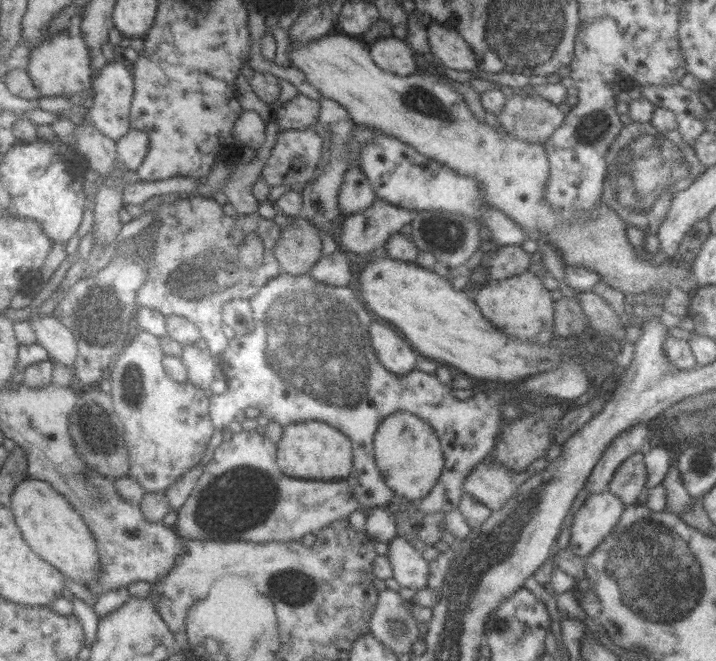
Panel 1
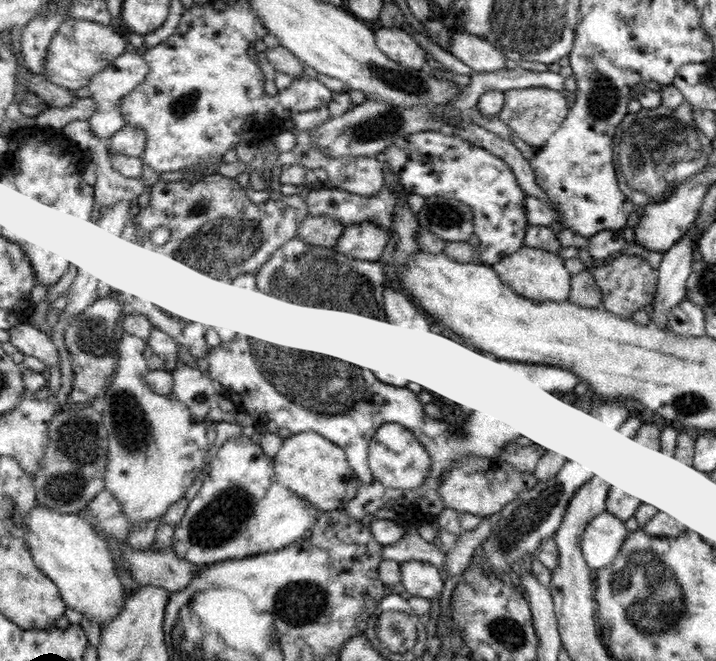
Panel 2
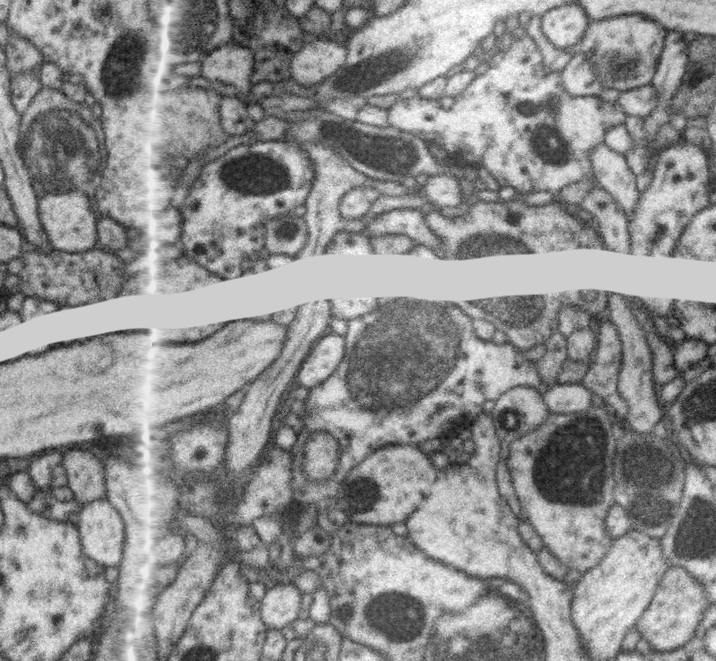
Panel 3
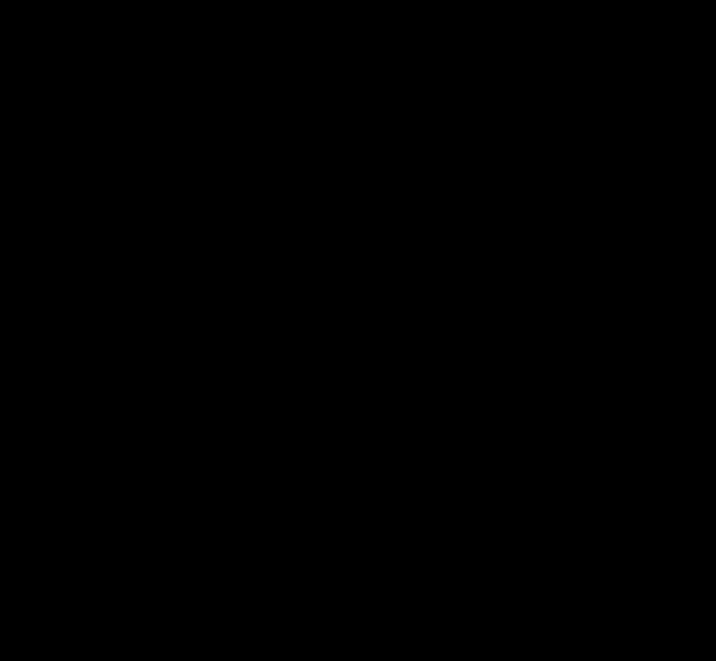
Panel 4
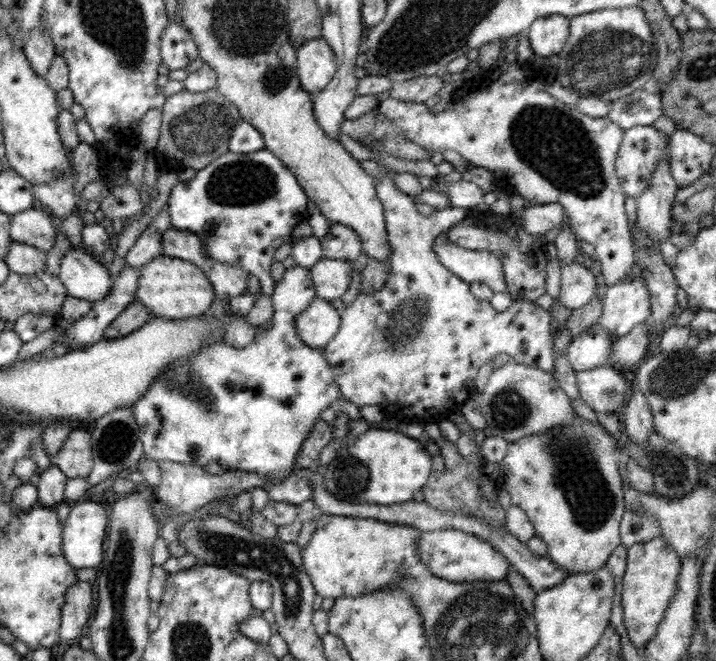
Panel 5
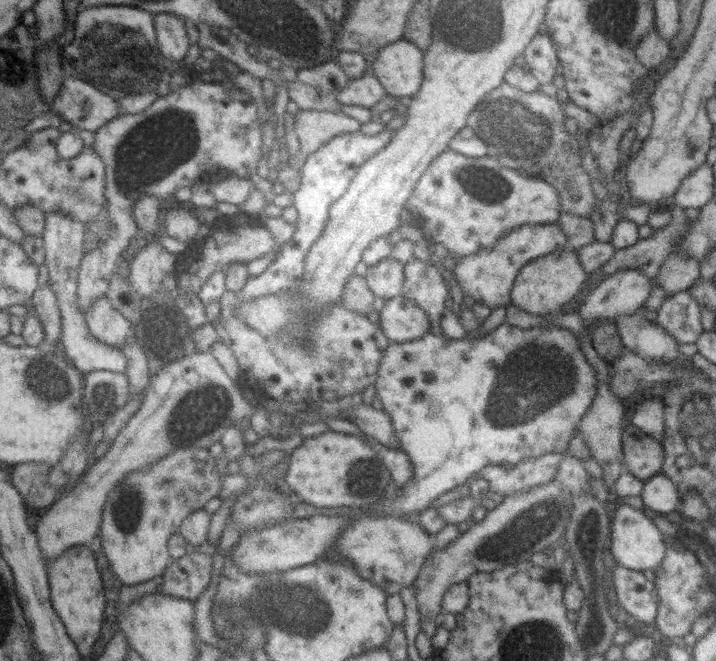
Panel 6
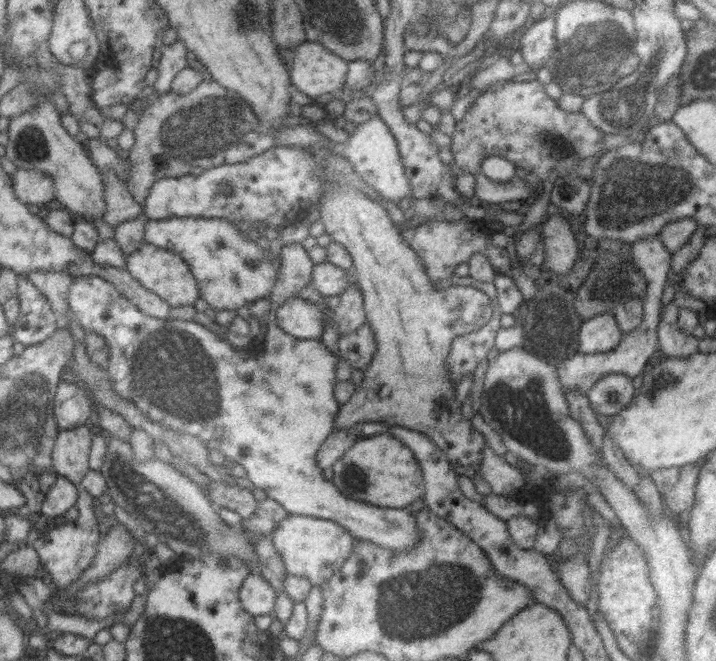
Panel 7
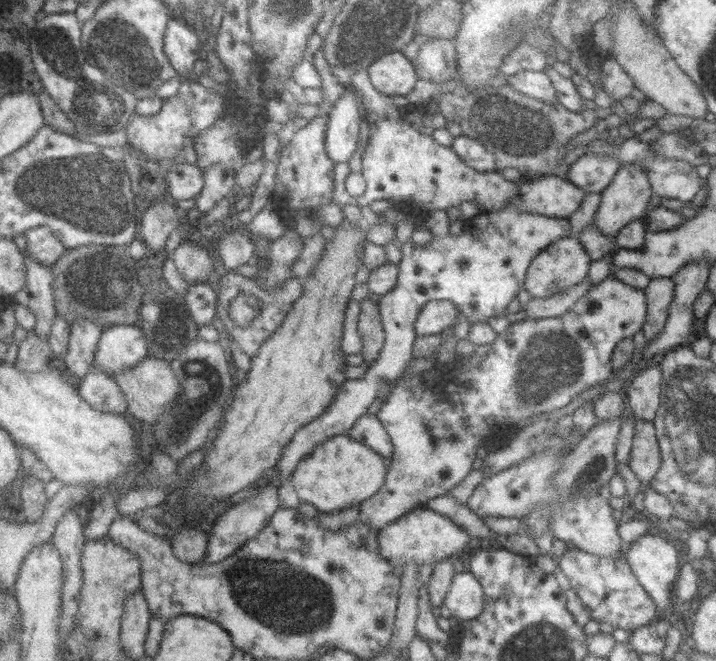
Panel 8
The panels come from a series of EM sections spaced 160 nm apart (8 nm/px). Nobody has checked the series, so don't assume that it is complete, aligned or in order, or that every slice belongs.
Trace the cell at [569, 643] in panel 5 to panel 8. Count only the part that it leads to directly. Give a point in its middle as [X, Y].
[194, 651]

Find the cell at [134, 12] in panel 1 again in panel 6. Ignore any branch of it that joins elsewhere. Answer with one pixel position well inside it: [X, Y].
[173, 33]

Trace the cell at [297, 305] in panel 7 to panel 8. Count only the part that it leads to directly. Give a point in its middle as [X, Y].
[436, 316]

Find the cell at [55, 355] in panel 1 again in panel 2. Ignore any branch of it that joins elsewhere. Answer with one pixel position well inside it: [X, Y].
[35, 342]

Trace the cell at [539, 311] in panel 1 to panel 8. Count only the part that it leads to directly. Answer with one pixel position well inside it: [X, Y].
[564, 263]

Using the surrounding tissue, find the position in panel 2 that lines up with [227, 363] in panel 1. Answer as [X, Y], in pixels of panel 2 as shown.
[221, 375]

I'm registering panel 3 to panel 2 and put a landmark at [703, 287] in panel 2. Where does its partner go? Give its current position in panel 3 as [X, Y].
[22, 286]

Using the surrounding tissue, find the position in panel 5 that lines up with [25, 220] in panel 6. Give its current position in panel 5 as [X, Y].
[690, 220]

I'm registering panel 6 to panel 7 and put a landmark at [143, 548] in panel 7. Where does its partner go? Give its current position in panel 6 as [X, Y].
[572, 548]

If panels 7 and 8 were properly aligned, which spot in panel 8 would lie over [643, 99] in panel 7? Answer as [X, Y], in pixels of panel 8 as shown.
[72, 99]

